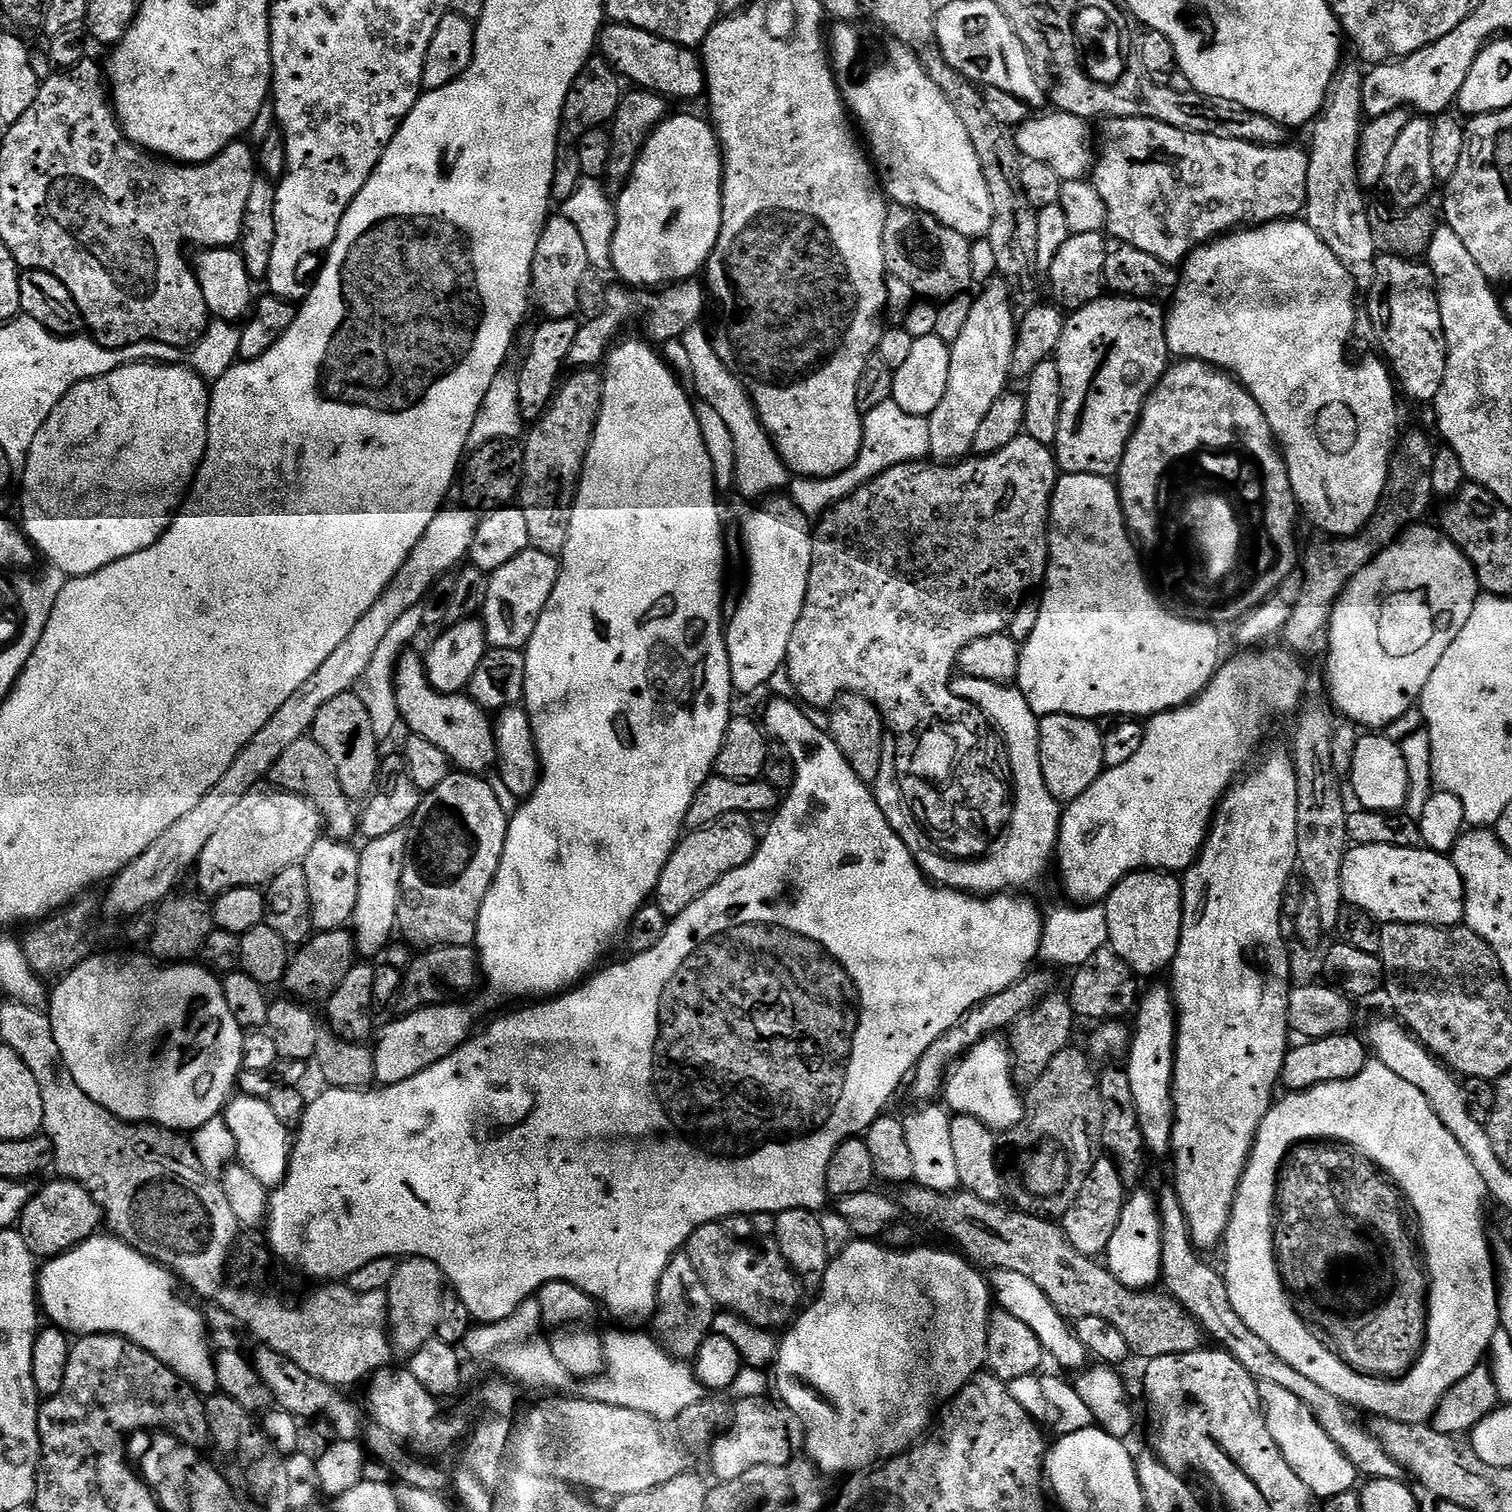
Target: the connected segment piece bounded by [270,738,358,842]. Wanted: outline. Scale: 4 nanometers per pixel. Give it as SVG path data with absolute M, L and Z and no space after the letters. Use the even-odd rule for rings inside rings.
M311 738L298 740L286 746L273 766L270 773L270 780L273 785L287 789L288 792L299 792L316 803L316 809L320 812L320 819L327 835L333 840L351 841L358 832L358 812L353 801L342 790L338 782L338 774L322 746Z

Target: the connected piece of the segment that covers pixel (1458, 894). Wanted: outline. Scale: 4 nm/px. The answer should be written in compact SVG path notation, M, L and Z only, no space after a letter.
M1359 845L1349 847L1342 862L1342 894L1348 904L1366 910L1377 922L1385 924L1433 924L1443 928L1457 927L1464 919L1464 883L1454 866L1454 862L1443 852L1433 852L1431 848L1396 848L1394 845Z

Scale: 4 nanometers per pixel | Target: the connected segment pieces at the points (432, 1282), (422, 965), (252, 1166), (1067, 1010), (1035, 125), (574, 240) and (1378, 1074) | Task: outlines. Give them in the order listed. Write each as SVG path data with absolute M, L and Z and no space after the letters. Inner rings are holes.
M409 1256L401 1259L396 1273L386 1289L388 1293L388 1326L392 1347L397 1353L411 1354L418 1351L427 1340L436 1334L438 1302L440 1293L445 1291L446 1281L440 1267L430 1258Z
M438 944L432 947L429 947L427 950L424 950L424 953L421 956L413 955L411 957L410 963L406 968L403 969L402 979L400 981L400 988L396 992L396 997L394 999L394 1008L397 1008L397 1013L407 1014L410 1012L416 1012L419 1008L431 1008L435 1005L442 1004L448 1001L451 1001L453 998L460 998L460 995L463 992L468 992L472 987L475 986L476 980L478 984L478 977L481 975L480 966L478 963L478 953L475 947L466 945L466 944Z
M239 1094L233 1095L227 1101L222 1119L230 1128L230 1134L234 1136L235 1159L238 1163L246 1166L246 1170L250 1170L250 1174L254 1174L254 1178L258 1178L258 1182L262 1182L264 1188L277 1188L283 1182L284 1175L288 1173L288 1162L292 1157L293 1137L290 1135L289 1125L283 1124L274 1114L267 1100Z
M1057 990L1049 991L1037 1000L1036 1005L1023 1012L1021 1016L1010 1026L1012 1040L1010 1039L1010 1051L1014 1065L1014 1076L1017 1081L1031 1082L1036 1080L1042 1070L1046 1070L1050 1064L1050 1058L1058 1054L1063 1048L1073 1043L1072 1027L1078 1023L1078 1017L1072 1011L1072 1001Z
M1048 110L1045 116L1033 115L1015 129L1016 145L1024 160L1046 162L1063 180L1083 180L1094 167L1094 144L1089 121L1081 116Z
M563 214L549 215L538 238L538 250L534 250L530 296L535 307L537 304L549 320L575 317L576 307L580 304L580 287L584 284L587 272L590 272L590 265L586 258L586 246L574 222L570 222Z
M1375 1058L1369 1059L1360 1073L1357 1076L1351 1076L1348 1080L1334 1080L1307 1088L1305 1092L1289 1091L1284 1095L1288 1096L1282 1097L1281 1100L1279 1097L1260 1120L1256 1131L1256 1140L1252 1144L1252 1153L1248 1156L1248 1165L1244 1168L1244 1173L1240 1175L1240 1184L1236 1187L1236 1196L1232 1199L1232 1213L1228 1219L1228 1228L1224 1232L1222 1241L1222 1249L1224 1248L1222 1275L1226 1282L1226 1290L1230 1294L1230 1302L1234 1306L1234 1310L1238 1310L1238 1318L1242 1318L1242 1322L1246 1322L1246 1326L1250 1326L1250 1330L1254 1330L1254 1334L1258 1334L1258 1338L1262 1338L1262 1342L1266 1342L1266 1346L1270 1346L1270 1350L1274 1350L1274 1354L1278 1354L1278 1358L1282 1358L1282 1362L1286 1362L1286 1366L1294 1366L1294 1370L1298 1370L1298 1374L1303 1374L1304 1377L1310 1378L1310 1382L1322 1386L1322 1390L1334 1394L1334 1398L1341 1400L1344 1405L1357 1404L1358 1407L1372 1412L1368 1414L1373 1414L1375 1417L1385 1416L1387 1420L1408 1420L1415 1417L1412 1416L1415 1412L1420 1412L1424 1407L1428 1408L1436 1404L1439 1397L1448 1388L1458 1383L1460 1379L1464 1379L1480 1361L1485 1359L1490 1340L1496 1328L1500 1327L1494 1252L1490 1247L1490 1240L1488 1244L1487 1234L1484 1233L1484 1200L1486 1201L1484 1183L1482 1178L1478 1178L1478 1170L1474 1170L1474 1162L1470 1162L1470 1158L1466 1158L1466 1150L1462 1150L1462 1146L1458 1146L1458 1138L1454 1138L1454 1134L1450 1134L1450 1130L1446 1130L1446 1126L1442 1126L1438 1114L1434 1114L1434 1110L1430 1110L1430 1102L1426 1102L1426 1098L1422 1098L1422 1090L1410 1086L1410 1082L1402 1082L1402 1078L1398 1078L1398 1074L1394 1074L1394 1070L1386 1070L1386 1066L1382 1066ZM1325 1133L1352 1136L1361 1144L1361 1149L1367 1150L1380 1165L1383 1165L1390 1172L1396 1172L1396 1180L1400 1180L1400 1184L1404 1184L1404 1188L1408 1188L1408 1192L1412 1192L1412 1200L1416 1200L1416 1208L1420 1208L1420 1216L1424 1216L1424 1236L1428 1236L1428 1256L1432 1256L1432 1276L1436 1279L1436 1288L1432 1288L1432 1336L1428 1352L1424 1352L1424 1360L1420 1360L1420 1368L1416 1368L1416 1372L1412 1372L1412 1376L1408 1376L1408 1380L1404 1380L1404 1384L1395 1380L1397 1374L1402 1371L1400 1369L1400 1308L1386 1308L1386 1312L1382 1312L1366 1322L1364 1320L1358 1320L1358 1322L1334 1320L1334 1316L1322 1314L1308 1300L1288 1301L1286 1292L1281 1289L1280 1280L1276 1278L1277 1269L1272 1267L1272 1247L1271 1244L1268 1244L1268 1204L1272 1201L1272 1174L1280 1161L1280 1156L1284 1156L1285 1149L1289 1149L1293 1145L1293 1141L1299 1140L1303 1135L1323 1135Z

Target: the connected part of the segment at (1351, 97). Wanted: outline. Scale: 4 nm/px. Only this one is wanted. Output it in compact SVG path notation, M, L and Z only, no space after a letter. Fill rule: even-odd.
M1345 63L1332 85L1328 96L1311 125L1312 148L1308 152L1308 177L1306 178L1306 202L1303 215L1309 226L1330 246L1342 266L1348 268L1353 281L1371 281L1372 269L1378 255L1374 246L1374 234L1370 234L1369 205L1364 205L1365 193L1356 181L1356 155L1360 145L1364 103L1360 88L1364 76L1359 63Z

